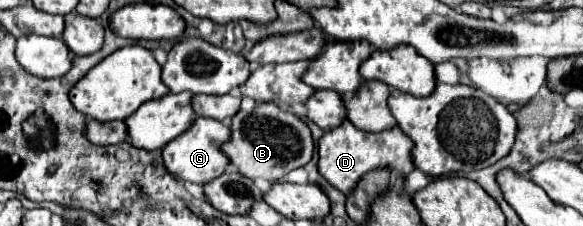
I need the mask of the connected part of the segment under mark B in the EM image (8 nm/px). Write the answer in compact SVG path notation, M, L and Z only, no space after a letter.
M258 103L252 113L238 111L232 117L232 137L222 151L244 177L282 181L292 169L304 167L314 155L314 141L308 125L292 113L282 111L276 103Z

